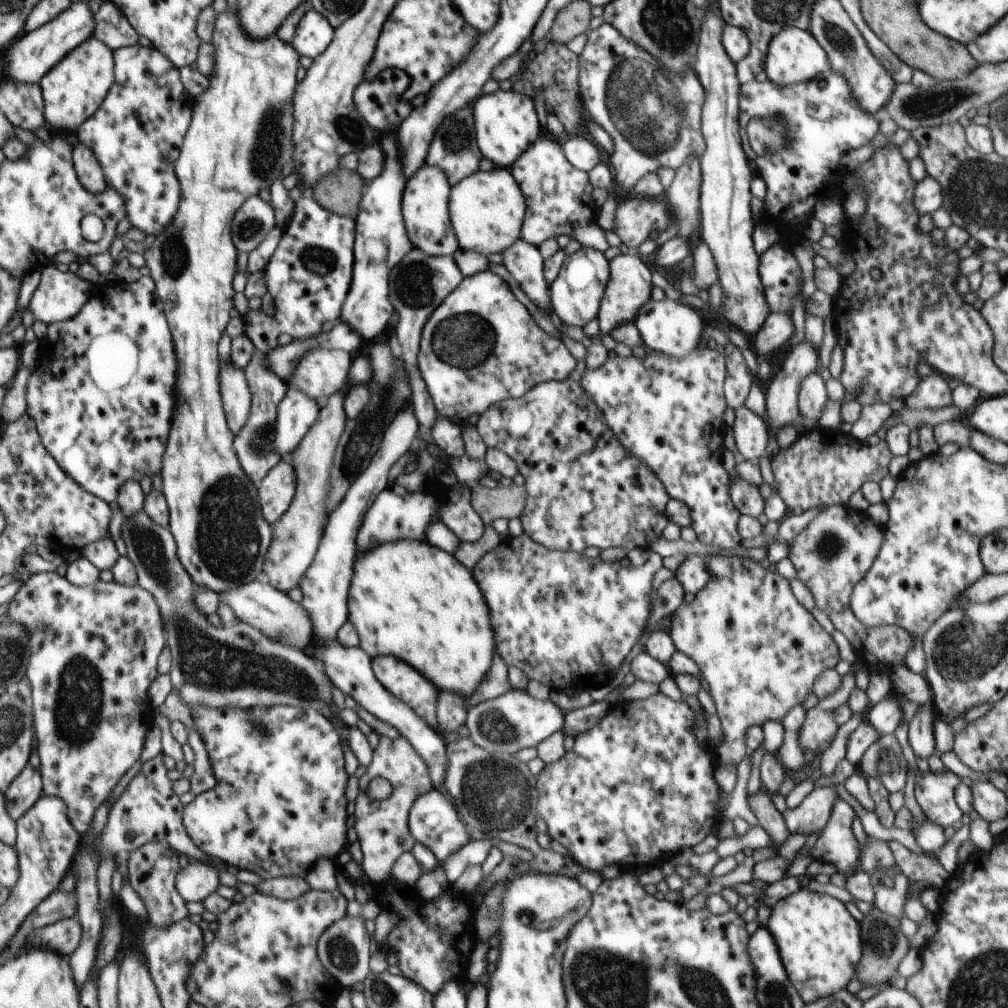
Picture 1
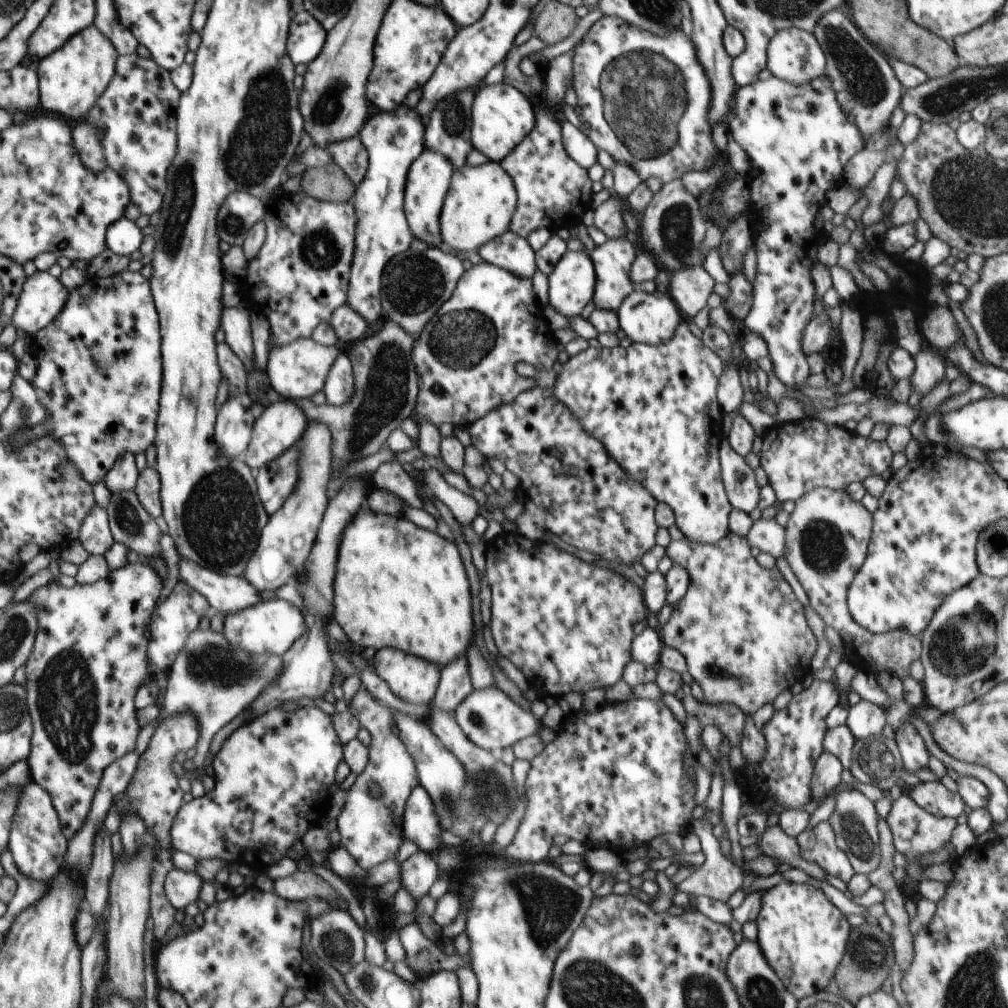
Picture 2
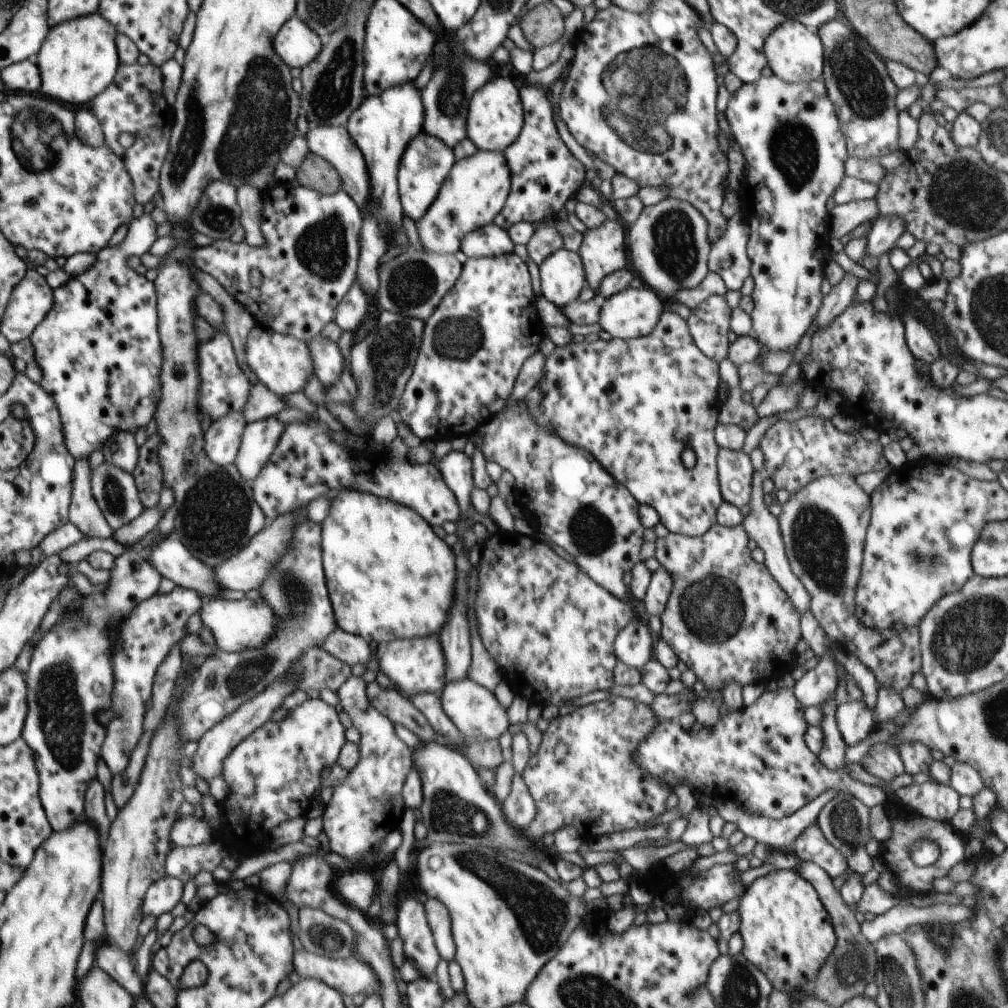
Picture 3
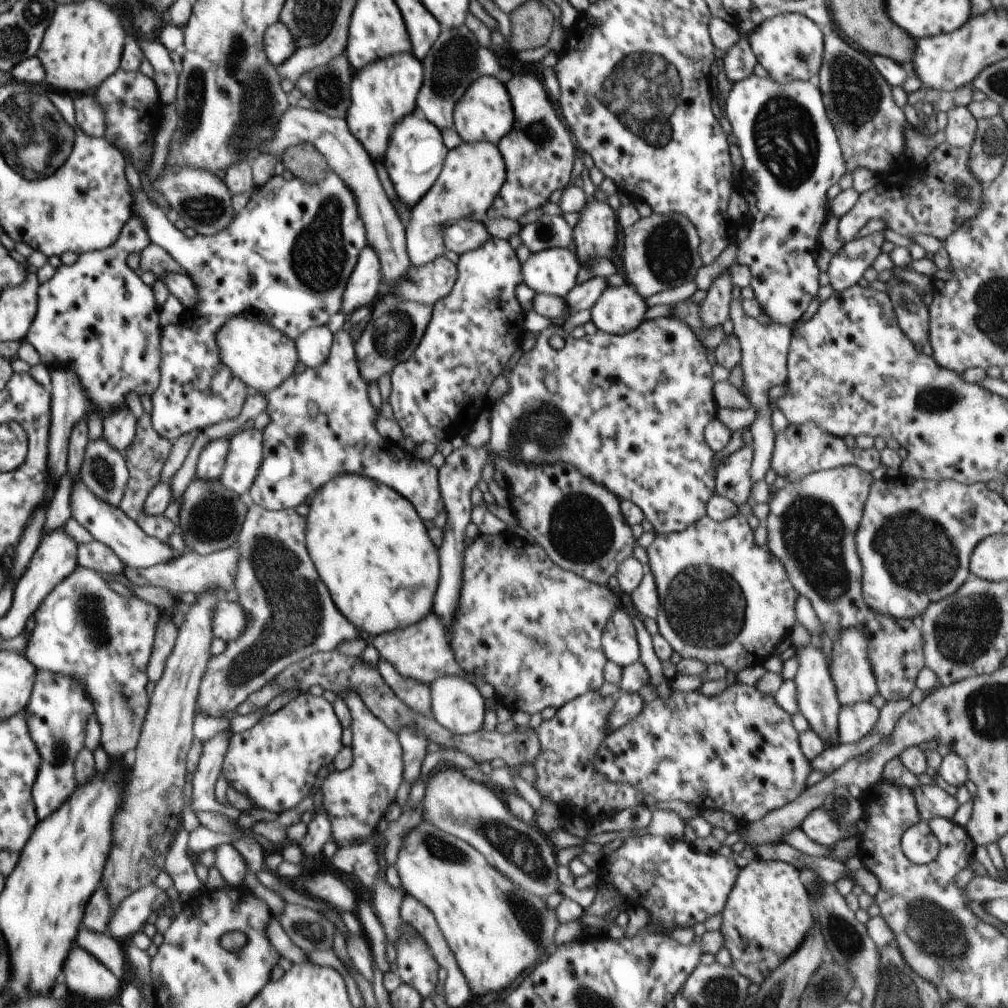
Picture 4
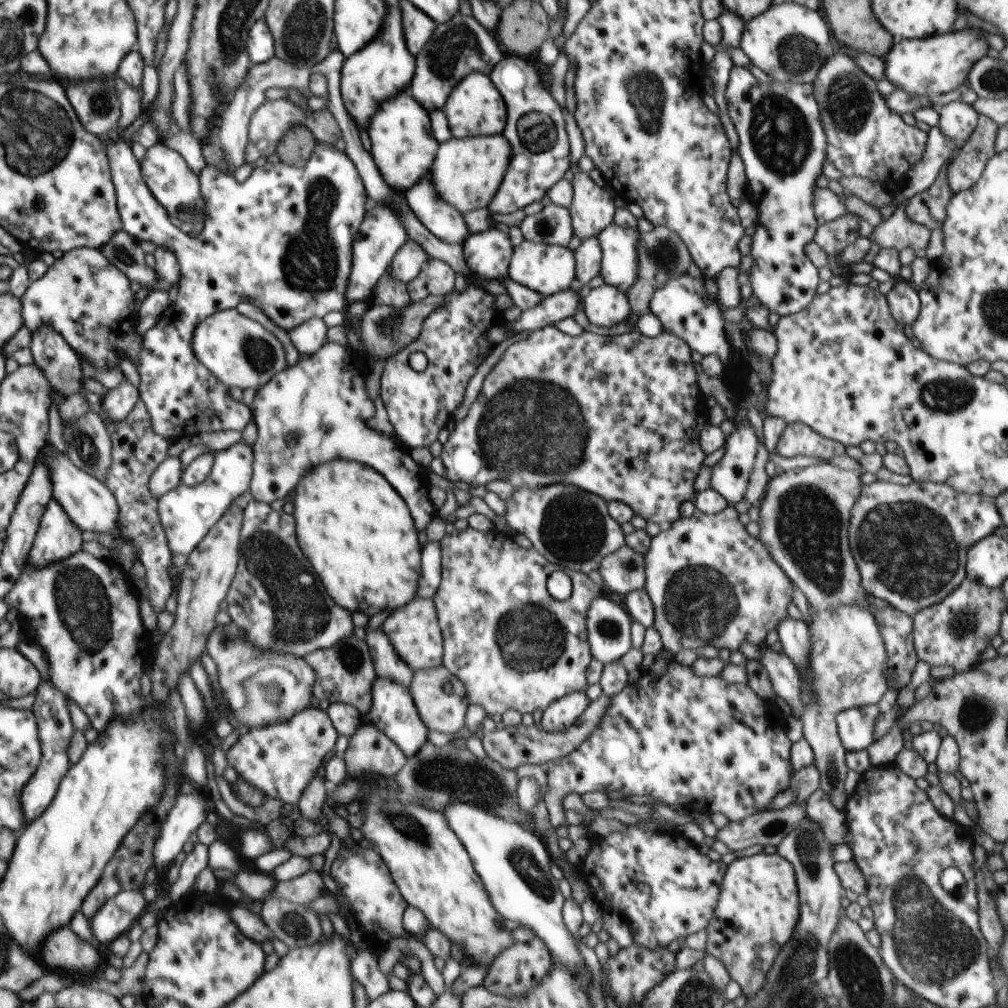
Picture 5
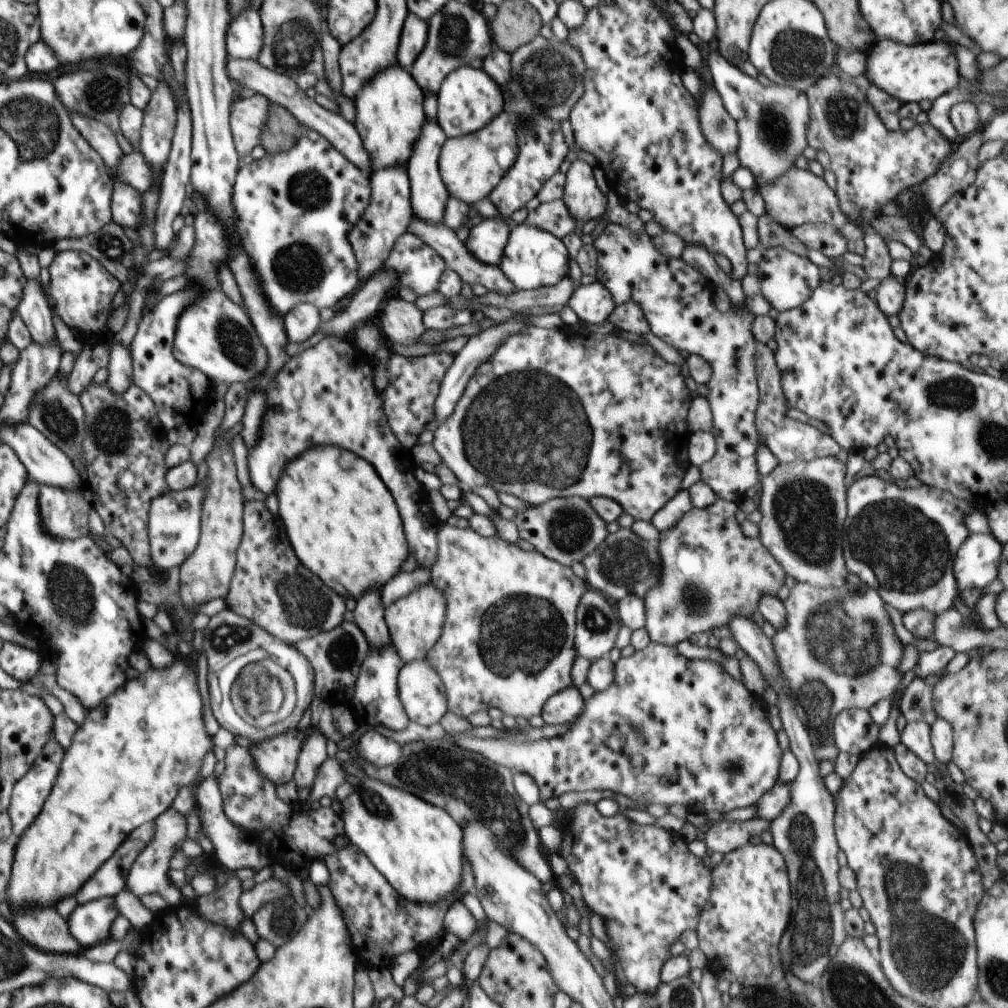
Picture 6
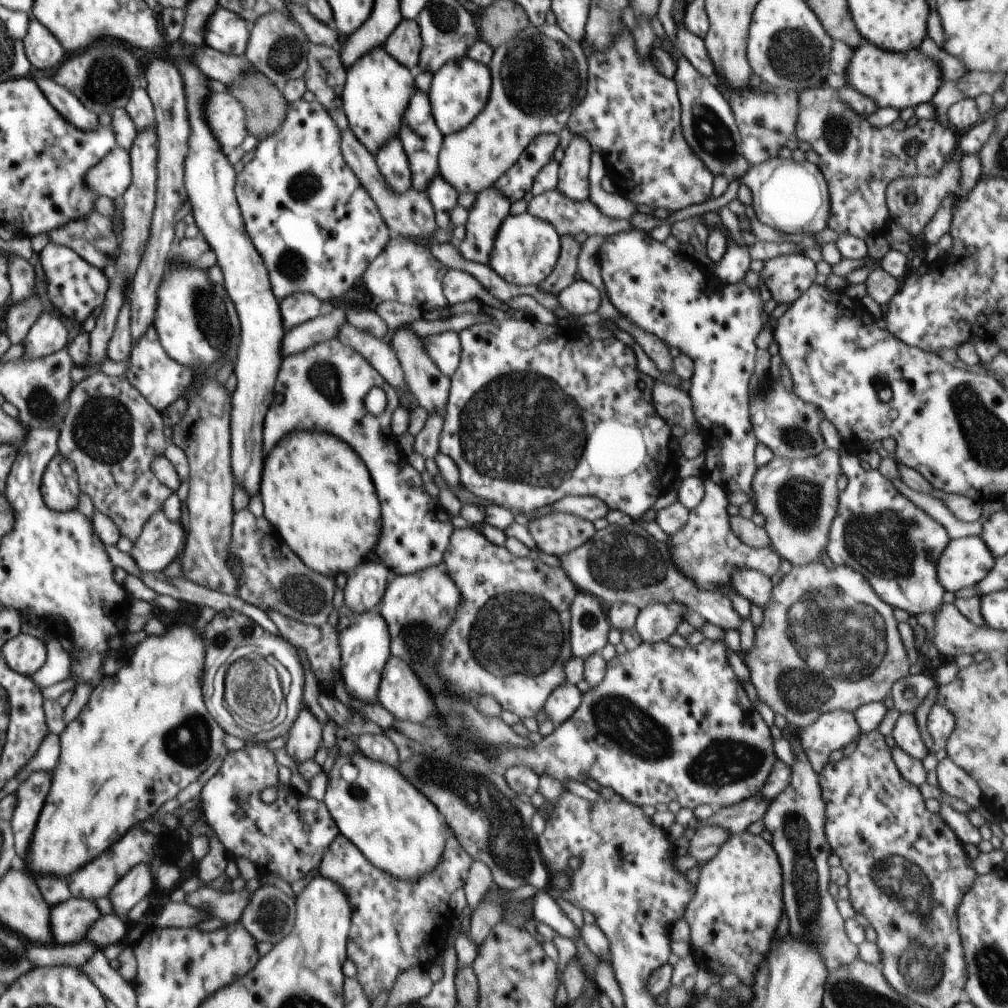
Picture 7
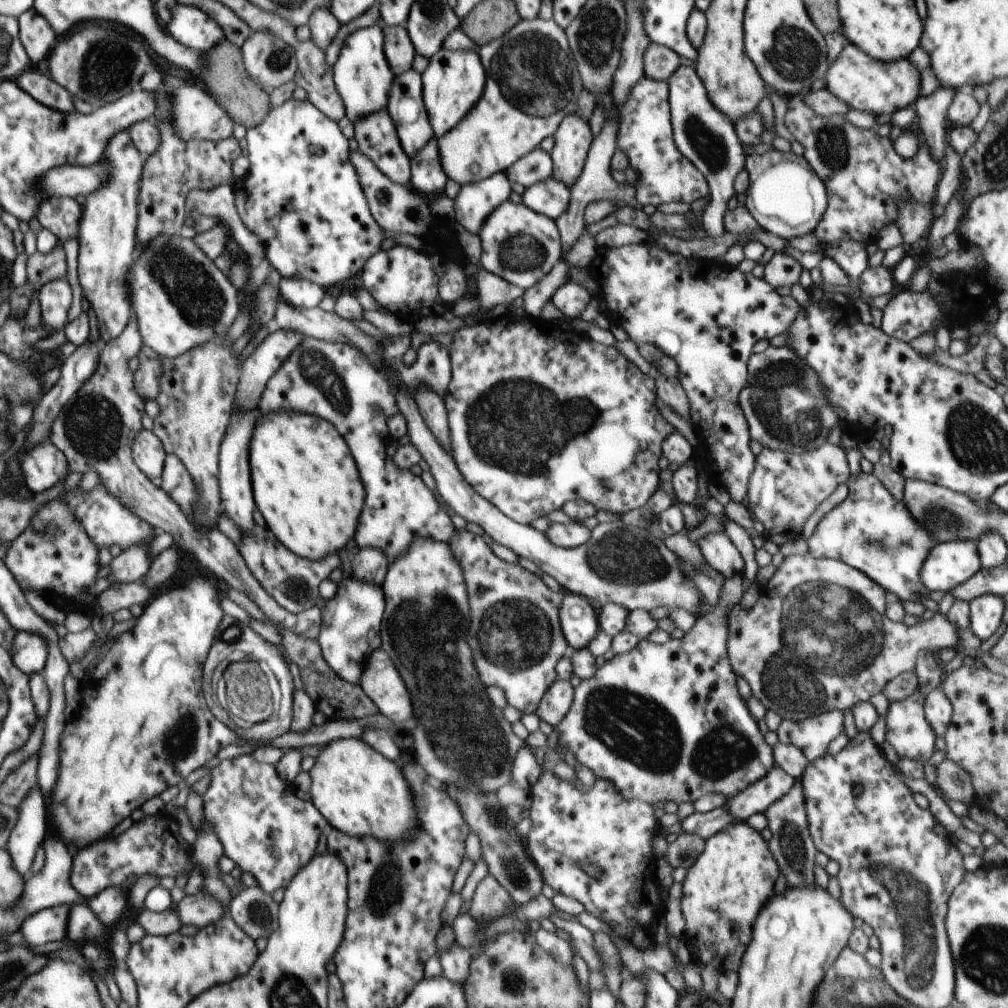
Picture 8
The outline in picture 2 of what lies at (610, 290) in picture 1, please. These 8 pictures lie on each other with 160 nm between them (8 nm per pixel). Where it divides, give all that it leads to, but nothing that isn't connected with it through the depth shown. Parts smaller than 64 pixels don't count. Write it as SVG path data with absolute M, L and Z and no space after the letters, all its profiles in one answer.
M627 238L608 239L606 243L588 251L596 272L593 302L602 310L618 310L622 300L635 290L628 276L636 250Z

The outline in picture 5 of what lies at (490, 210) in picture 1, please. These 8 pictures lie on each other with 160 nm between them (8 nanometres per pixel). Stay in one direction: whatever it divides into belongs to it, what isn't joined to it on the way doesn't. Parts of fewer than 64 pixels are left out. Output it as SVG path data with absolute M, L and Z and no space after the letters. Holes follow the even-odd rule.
M484 135L439 143L430 176L431 186L447 205L463 215L486 209L504 180L511 157L511 146L504 135ZM408 238L402 248L394 255L388 272L399 281L408 284L420 274L428 260L430 260L430 256L424 248L418 245L415 240Z

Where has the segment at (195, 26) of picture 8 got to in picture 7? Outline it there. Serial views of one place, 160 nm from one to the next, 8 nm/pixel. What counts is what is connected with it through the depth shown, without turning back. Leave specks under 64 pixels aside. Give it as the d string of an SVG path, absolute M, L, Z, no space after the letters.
M220 8L207 21L205 44L229 55L244 55L251 26L234 11Z

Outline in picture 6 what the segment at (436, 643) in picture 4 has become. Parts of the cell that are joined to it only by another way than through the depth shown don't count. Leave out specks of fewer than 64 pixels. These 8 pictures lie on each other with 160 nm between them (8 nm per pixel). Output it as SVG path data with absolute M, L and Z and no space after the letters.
M430 582L388 605L385 608L384 616L392 645L399 654L402 664L424 661L430 649L440 638L446 616L446 601L443 592Z

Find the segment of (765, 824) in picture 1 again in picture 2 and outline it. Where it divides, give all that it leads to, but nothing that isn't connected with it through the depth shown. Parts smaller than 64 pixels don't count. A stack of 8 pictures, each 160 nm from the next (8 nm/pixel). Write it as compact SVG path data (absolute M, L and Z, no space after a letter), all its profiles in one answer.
M770 826L759 838L758 848L763 854L774 858L777 863L788 864L792 868L804 870L804 874L812 880L826 882L826 872L817 866L802 858L801 847L798 845L796 837L788 836L780 826Z

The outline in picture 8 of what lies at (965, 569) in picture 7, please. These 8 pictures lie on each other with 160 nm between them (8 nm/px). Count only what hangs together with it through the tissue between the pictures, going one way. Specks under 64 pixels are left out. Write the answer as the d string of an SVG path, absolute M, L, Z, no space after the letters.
M960 539L938 543L922 565L920 578L928 591L948 592L981 569L977 542Z

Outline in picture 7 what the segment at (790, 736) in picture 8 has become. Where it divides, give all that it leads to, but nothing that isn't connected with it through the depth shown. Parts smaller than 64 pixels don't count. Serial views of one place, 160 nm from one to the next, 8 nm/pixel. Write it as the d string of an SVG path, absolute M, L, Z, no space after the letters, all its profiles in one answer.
M835 710L822 714L812 726L799 728L799 741L817 773L822 772L831 752L857 742L861 736L858 723L853 711Z

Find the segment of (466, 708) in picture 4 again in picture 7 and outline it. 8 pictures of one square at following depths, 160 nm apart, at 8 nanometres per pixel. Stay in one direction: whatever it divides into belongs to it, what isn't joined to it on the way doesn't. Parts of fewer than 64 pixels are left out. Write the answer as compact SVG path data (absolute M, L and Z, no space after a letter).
M391 656L386 663L381 676L378 702L388 712L391 712L398 721L422 723L426 718L435 714L434 697L431 690L414 674L410 664L406 664L400 657Z

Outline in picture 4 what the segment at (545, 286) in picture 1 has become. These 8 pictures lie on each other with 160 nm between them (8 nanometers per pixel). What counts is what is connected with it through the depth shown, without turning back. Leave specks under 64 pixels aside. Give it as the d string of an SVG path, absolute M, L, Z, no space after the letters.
M472 218L449 223L443 237L446 250L453 250L459 255L476 250L492 238L485 224Z

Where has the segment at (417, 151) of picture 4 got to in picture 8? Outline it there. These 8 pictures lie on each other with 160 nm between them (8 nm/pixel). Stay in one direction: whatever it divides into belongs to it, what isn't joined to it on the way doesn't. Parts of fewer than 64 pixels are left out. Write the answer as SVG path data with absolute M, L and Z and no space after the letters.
M374 25L353 32L344 43L340 56L333 66L333 79L337 94L342 97L345 116L353 125L364 117L387 110L395 74L386 60L382 25Z

